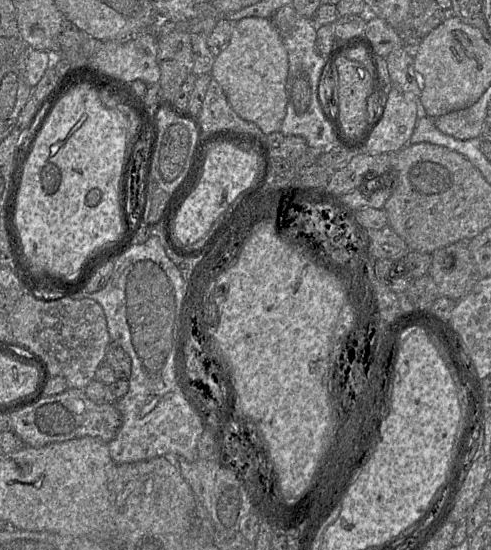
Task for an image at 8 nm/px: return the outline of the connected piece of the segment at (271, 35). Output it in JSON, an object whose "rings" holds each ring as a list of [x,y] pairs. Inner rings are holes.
{"rings":[[[247,17],[233,24],[228,44],[215,57],[210,75],[221,86],[232,109],[256,124],[267,136],[279,132],[286,116],[288,55],[280,34],[269,18]]]}

